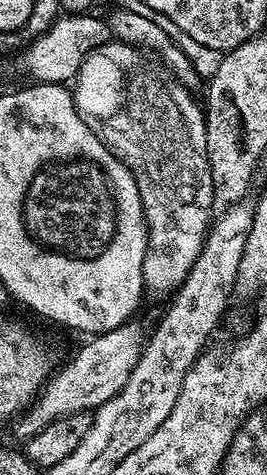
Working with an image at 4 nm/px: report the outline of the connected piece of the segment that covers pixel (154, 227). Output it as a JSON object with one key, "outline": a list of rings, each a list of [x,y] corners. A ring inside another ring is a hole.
{"outline":[[[116,39],[106,41],[85,56],[71,92],[79,119],[83,119],[83,123],[87,123],[87,127],[91,127],[103,144],[128,167],[139,187],[139,199],[145,208],[145,229],[149,232],[149,246],[143,259],[146,290],[150,294],[170,294],[189,273],[205,243],[211,224],[209,211],[214,208],[202,106],[193,102],[189,94],[192,92],[181,85],[160,60],[138,46]]]}

